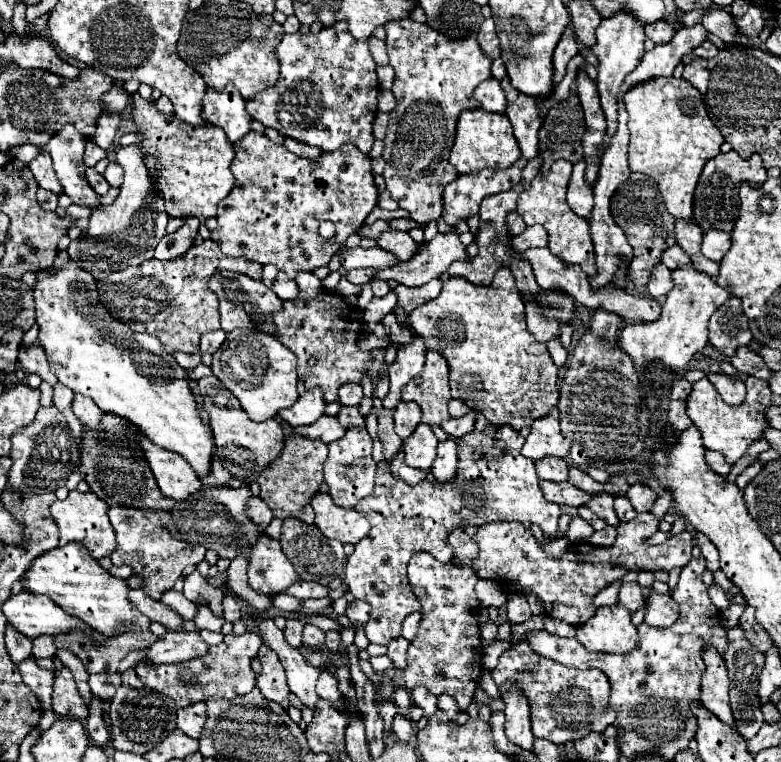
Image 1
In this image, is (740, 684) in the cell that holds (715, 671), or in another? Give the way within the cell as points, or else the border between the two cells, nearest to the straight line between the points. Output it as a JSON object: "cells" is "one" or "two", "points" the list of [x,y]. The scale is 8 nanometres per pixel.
{"cells":"two","points":[[722,653],[722,657],[724,658],[727,667],[728,677],[730,680],[729,700],[733,711],[733,716],[735,717],[734,725]]}

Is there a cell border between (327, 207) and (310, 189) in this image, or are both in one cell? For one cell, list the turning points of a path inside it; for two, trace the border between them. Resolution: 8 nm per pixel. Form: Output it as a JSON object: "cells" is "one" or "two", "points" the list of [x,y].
{"cells":"one","points":[[313,201]]}

